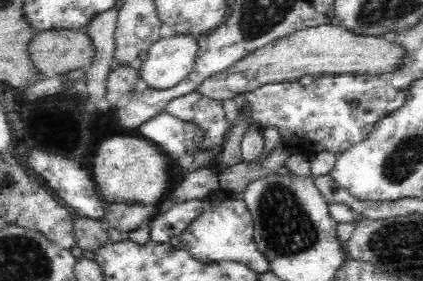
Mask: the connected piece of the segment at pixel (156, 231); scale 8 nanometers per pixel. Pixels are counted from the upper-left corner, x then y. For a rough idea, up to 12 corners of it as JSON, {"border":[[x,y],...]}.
{"border":[[198,199],[175,203],[151,218],[150,239],[169,242],[191,223]]}

